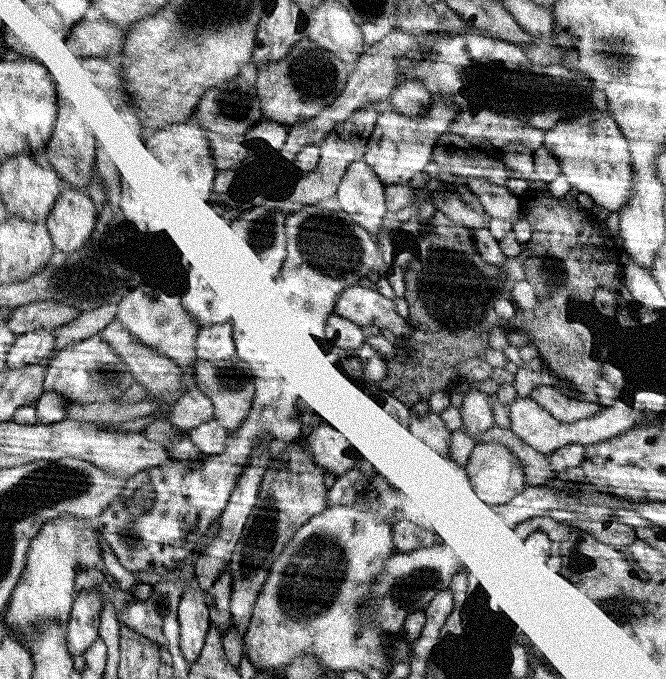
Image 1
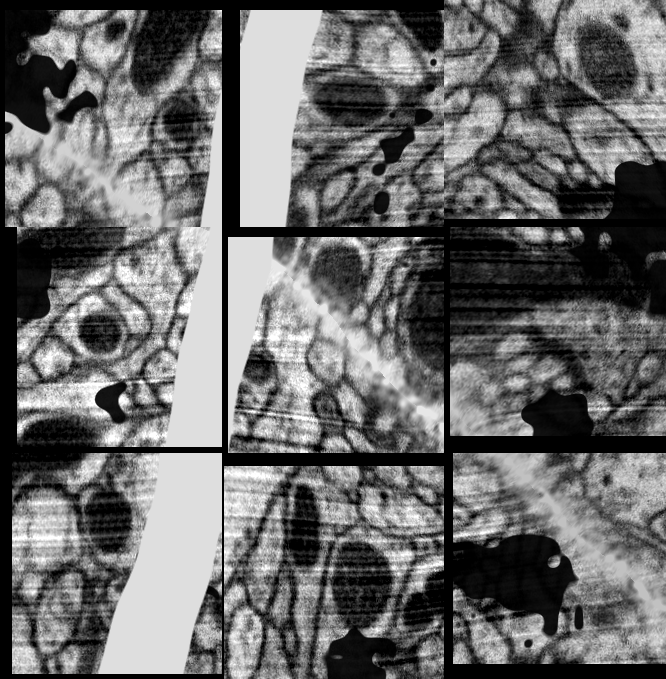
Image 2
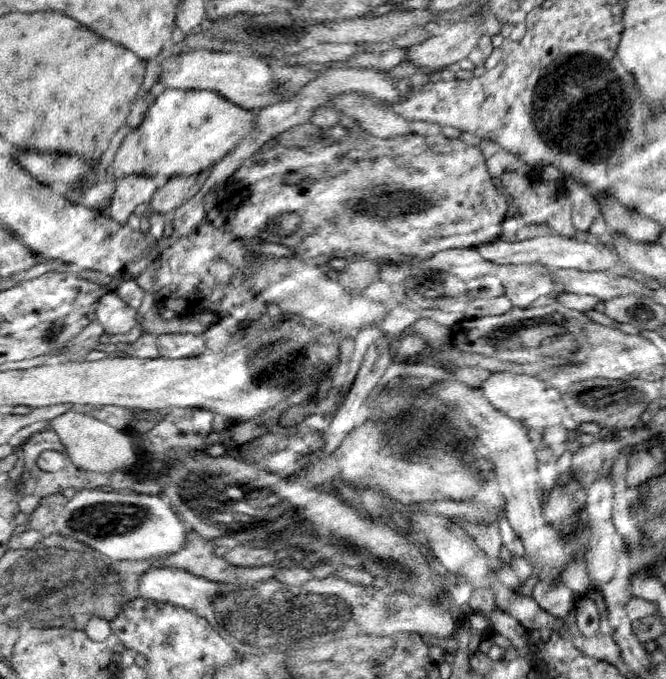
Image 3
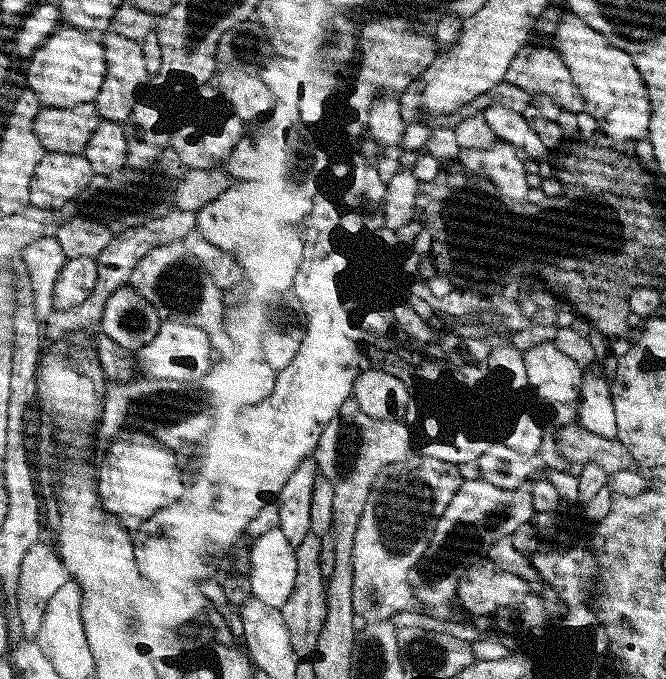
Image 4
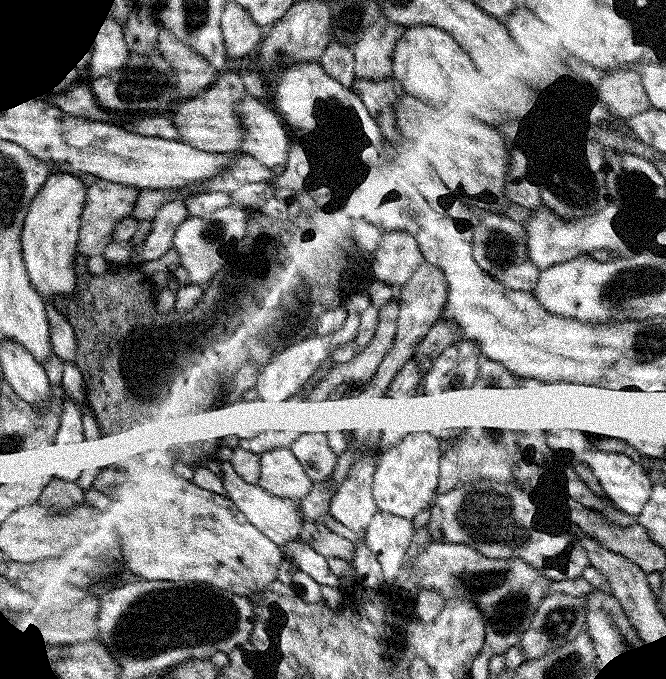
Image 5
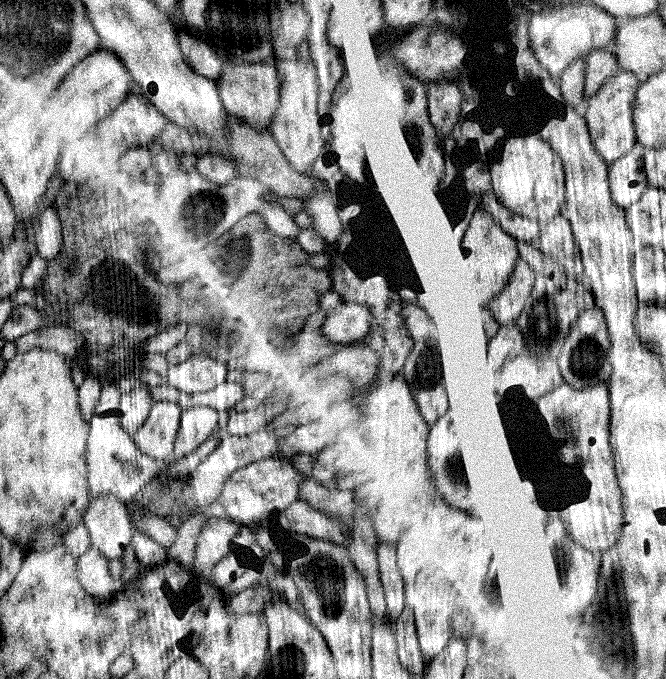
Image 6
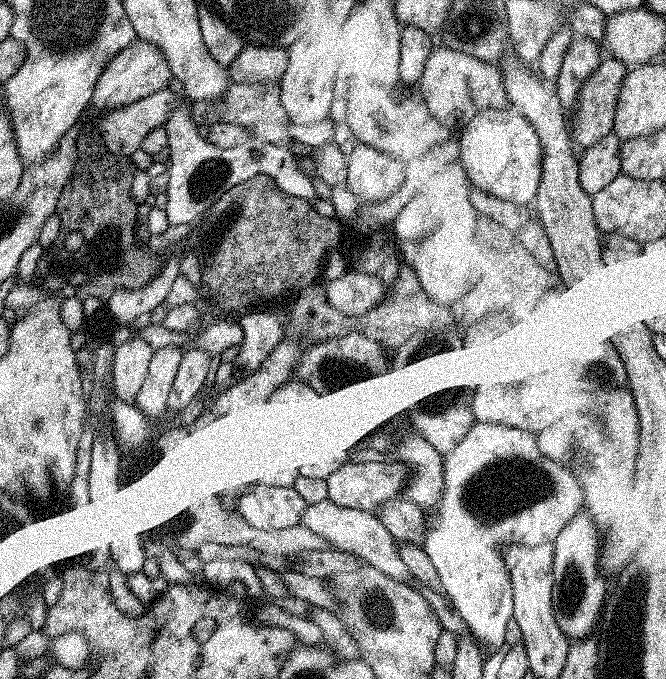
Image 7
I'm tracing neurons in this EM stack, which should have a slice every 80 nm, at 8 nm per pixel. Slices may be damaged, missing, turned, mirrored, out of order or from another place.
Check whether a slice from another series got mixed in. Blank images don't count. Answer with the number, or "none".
3

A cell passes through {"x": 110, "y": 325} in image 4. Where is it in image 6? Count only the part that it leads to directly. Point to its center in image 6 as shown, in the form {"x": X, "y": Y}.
{"x": 583, "y": 357}

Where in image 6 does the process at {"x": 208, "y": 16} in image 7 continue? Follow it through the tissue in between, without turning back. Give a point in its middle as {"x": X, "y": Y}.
{"x": 198, "y": 53}

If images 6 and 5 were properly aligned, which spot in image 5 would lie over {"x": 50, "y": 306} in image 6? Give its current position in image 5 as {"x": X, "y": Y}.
{"x": 108, "y": 415}

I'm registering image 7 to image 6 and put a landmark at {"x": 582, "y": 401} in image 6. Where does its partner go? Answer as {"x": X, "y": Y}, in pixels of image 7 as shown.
{"x": 606, "y": 414}

